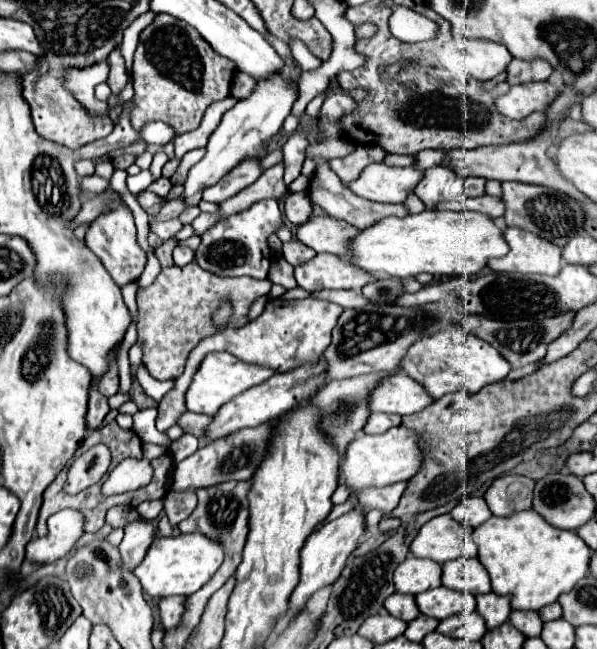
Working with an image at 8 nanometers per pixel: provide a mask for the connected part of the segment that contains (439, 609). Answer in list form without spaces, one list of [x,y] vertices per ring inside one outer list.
[[[444,586],[418,594],[416,604],[422,614],[432,616],[436,620],[444,620],[444,618],[460,614],[464,610],[468,610],[468,612],[476,610],[476,598],[472,594],[456,592],[456,590],[450,590]]]

